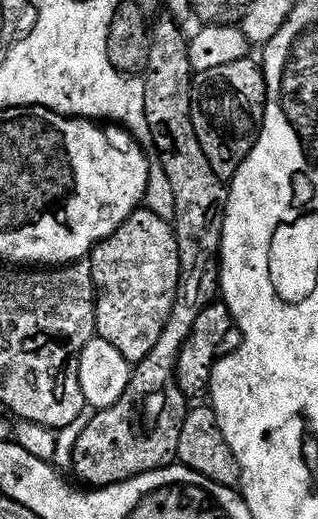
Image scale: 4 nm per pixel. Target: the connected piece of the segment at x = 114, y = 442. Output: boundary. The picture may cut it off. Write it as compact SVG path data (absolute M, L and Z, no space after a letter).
M161 16L152 23L149 39L149 69L145 84L145 115L149 125L149 136L152 145L157 145L161 153L159 165L167 172L167 180L171 180L171 192L175 192L175 229L179 244L179 288L175 308L171 308L171 316L167 316L167 328L163 328L155 348L151 353L136 363L131 380L127 384L127 392L111 408L94 413L93 420L81 435L71 454L71 464L82 485L101 489L125 482L148 471L162 470L176 459L179 448L179 432L183 432L183 420L187 413L185 393L177 388L177 361L183 344L191 336L191 328L195 328L195 320L211 303L218 301L221 288L221 237L225 213L229 203L229 187L219 176L215 176L215 168L211 168L211 160L207 160L205 145L195 132L195 124L191 124L190 89L195 77L193 65L189 62L190 39L172 17Z

